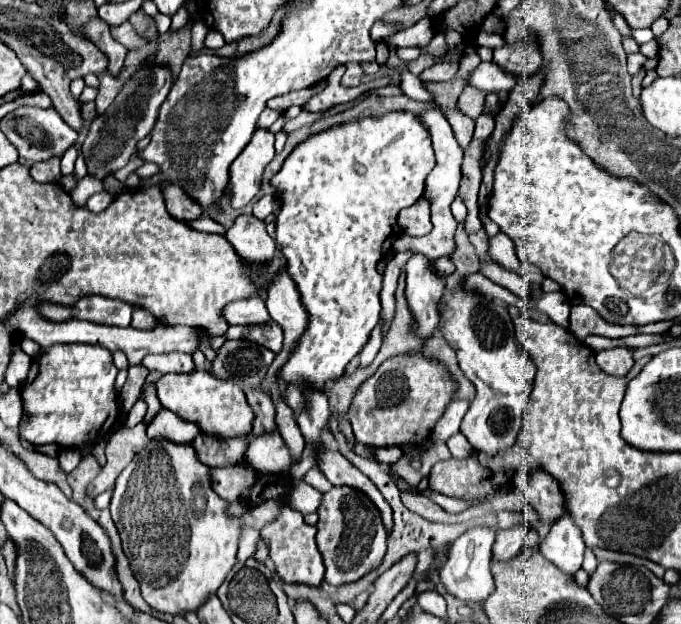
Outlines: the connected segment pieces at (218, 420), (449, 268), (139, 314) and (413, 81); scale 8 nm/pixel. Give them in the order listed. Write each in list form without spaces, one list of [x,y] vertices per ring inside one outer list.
[[[196,370],[190,374],[164,374],[158,384],[158,400],[164,408],[172,410],[182,420],[194,420],[204,434],[232,438],[236,434],[246,434],[252,428],[252,408],[245,394],[231,380],[218,380],[206,370]]]
[[[440,258],[440,260],[434,260],[432,262],[432,270],[434,270],[434,274],[436,276],[446,276],[446,274],[452,274],[454,272],[454,266],[452,266],[452,262],[448,262],[446,258]]]
[[[134,307],[130,324],[132,327],[140,328],[140,330],[148,330],[148,328],[152,328],[154,324],[156,324],[156,318],[154,318],[148,310]]]
[[[407,69],[401,72],[400,88],[404,95],[416,101],[433,101],[433,96],[423,86],[419,77],[414,76]]]

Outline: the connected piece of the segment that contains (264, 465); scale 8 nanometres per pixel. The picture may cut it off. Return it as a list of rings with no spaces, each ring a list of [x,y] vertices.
[[[277,433],[256,438],[246,452],[246,462],[250,462],[250,466],[260,474],[278,474],[290,470],[290,450],[284,444],[284,440],[280,436],[276,440],[274,434]]]

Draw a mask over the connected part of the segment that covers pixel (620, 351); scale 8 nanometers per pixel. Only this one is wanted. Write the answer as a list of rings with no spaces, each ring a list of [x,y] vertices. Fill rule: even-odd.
[[[612,348],[596,354],[596,364],[612,376],[624,376],[634,365],[632,351],[627,348]]]

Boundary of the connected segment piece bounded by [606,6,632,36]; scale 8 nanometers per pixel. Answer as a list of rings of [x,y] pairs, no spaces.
[[[606,6],[606,10],[610,12],[610,18],[612,18],[614,28],[616,28],[620,34],[628,34],[628,36],[630,36],[630,34],[632,34],[632,28],[630,28],[630,26],[624,22],[624,18],[622,18],[618,12],[614,12],[612,8],[608,8],[608,6]]]

